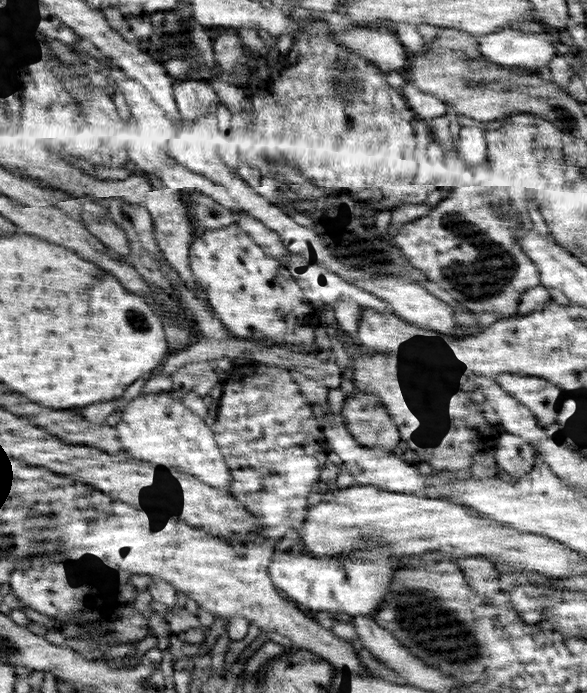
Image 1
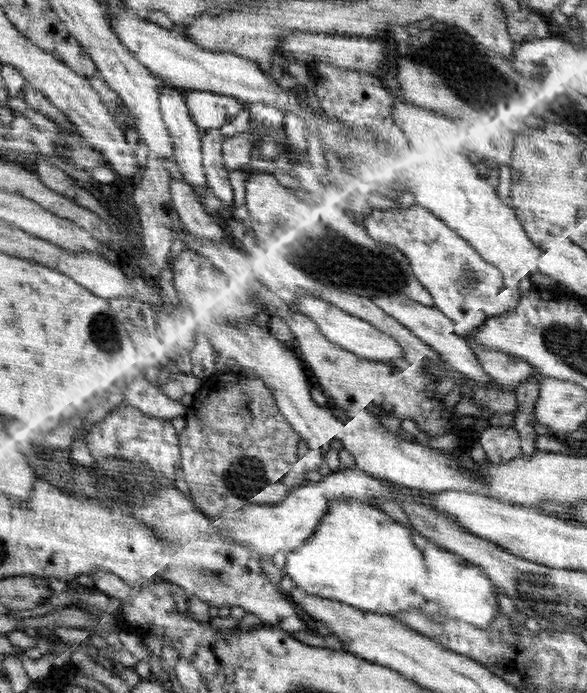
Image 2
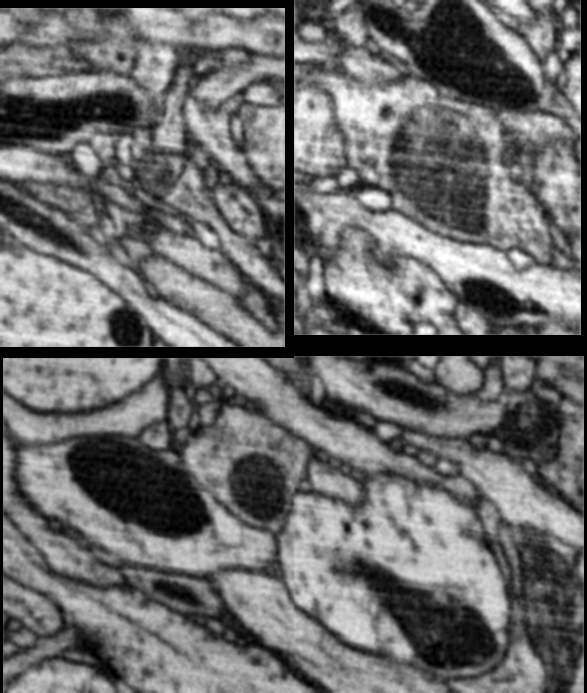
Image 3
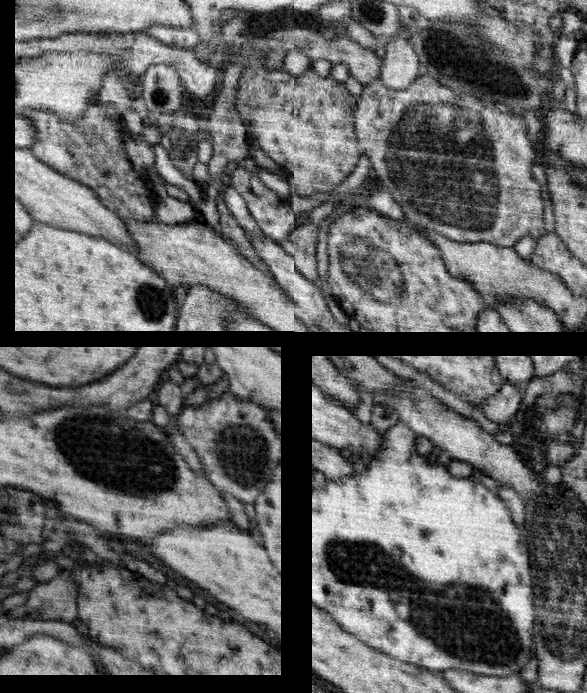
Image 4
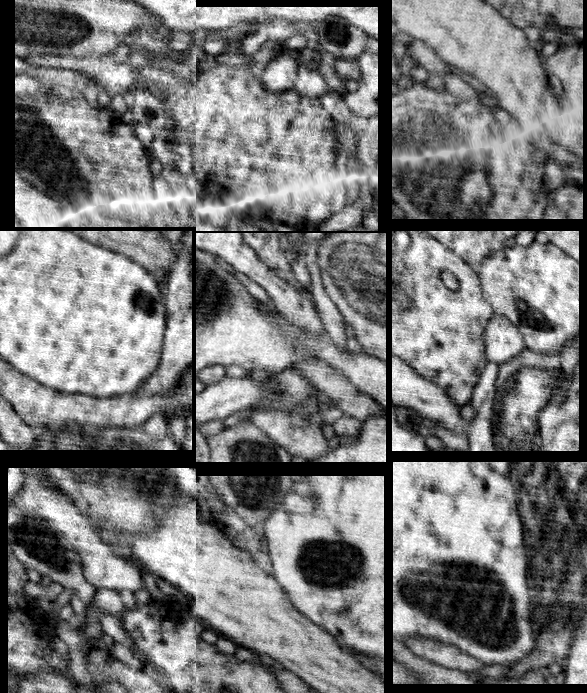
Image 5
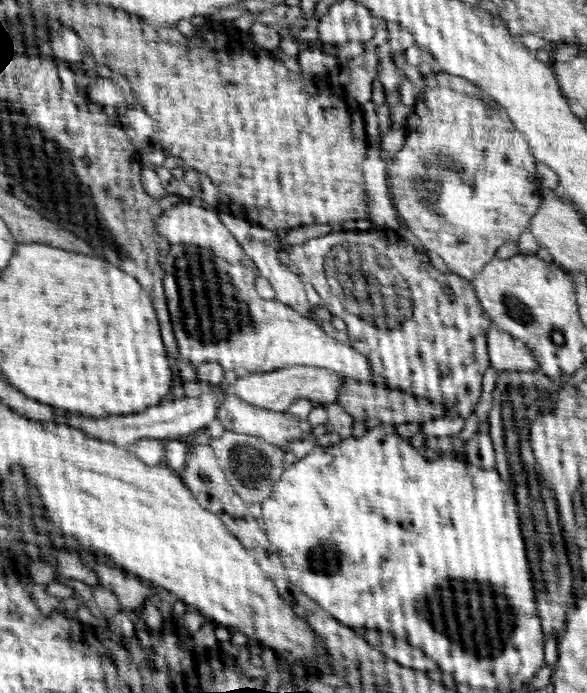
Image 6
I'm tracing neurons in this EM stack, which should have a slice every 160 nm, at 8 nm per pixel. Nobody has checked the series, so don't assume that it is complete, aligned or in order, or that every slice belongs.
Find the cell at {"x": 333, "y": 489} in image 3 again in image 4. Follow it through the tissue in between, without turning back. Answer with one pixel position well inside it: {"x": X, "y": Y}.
{"x": 323, "y": 457}

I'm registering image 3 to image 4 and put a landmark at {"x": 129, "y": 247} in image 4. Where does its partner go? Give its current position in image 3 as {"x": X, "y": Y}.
{"x": 106, "y": 271}

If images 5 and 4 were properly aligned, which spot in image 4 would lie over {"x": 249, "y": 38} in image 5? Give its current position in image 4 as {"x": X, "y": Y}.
{"x": 285, "y": 13}

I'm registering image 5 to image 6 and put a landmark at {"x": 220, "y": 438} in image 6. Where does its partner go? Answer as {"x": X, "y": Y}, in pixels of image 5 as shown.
{"x": 223, "y": 437}

